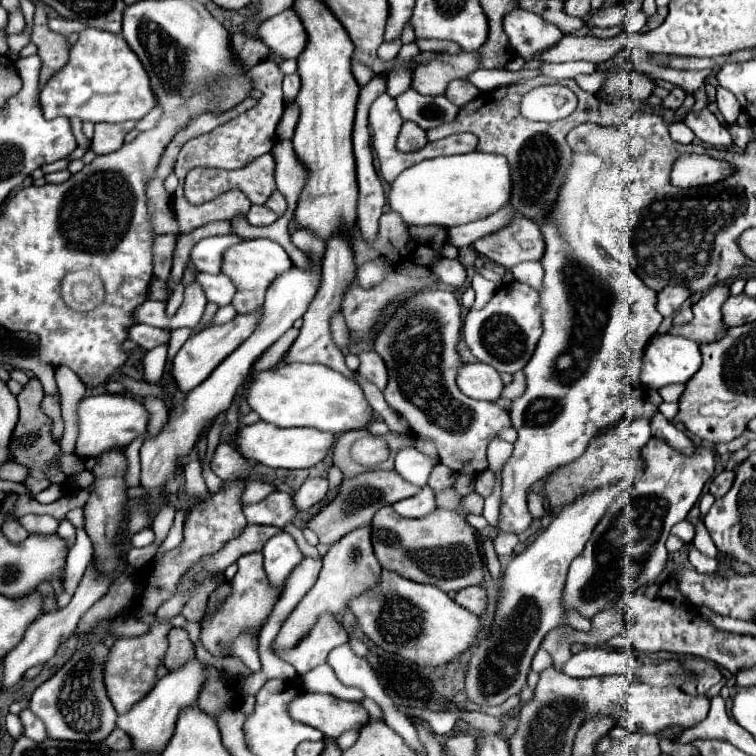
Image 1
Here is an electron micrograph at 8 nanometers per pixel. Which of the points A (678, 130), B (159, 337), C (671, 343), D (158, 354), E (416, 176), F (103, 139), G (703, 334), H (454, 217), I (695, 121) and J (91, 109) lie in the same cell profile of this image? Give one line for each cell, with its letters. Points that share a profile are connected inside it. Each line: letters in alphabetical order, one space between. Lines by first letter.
A
B
C
D
E H
F
G
I
J

